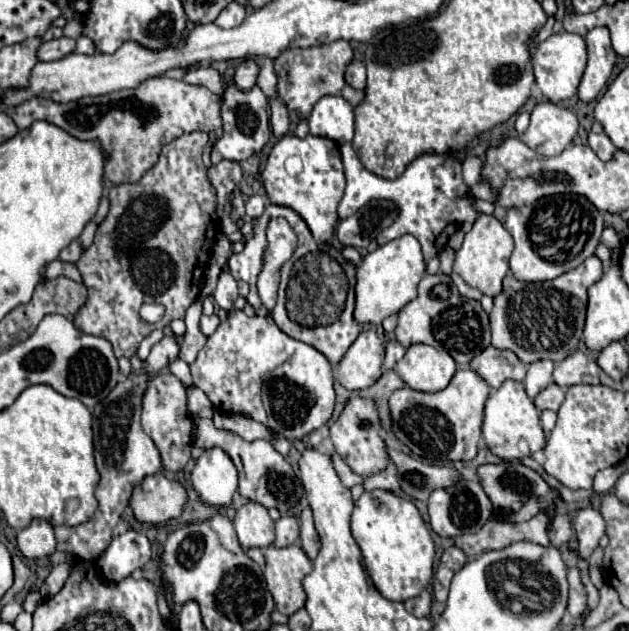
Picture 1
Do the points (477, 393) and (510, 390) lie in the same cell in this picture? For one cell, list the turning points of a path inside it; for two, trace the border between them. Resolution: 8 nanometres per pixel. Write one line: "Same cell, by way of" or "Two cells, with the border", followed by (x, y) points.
Two cells, with the border (482, 444), (482, 423), (484, 418), (484, 407), (487, 398), (489, 397), (489, 394), (492, 392), (492, 389)

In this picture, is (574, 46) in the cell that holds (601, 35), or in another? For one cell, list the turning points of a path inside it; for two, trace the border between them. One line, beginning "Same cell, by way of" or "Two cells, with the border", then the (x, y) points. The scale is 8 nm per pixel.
Two cells, with the border (577, 98), (578, 87), (581, 83), (581, 78), (583, 77), (588, 60), (588, 50), (584, 37)

